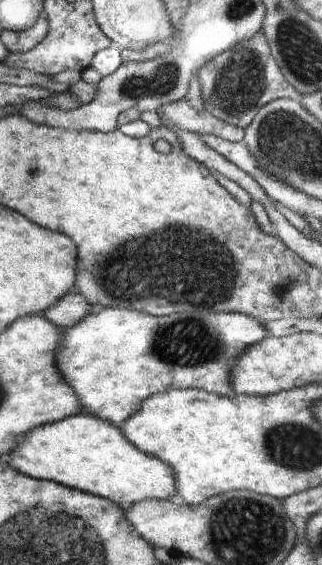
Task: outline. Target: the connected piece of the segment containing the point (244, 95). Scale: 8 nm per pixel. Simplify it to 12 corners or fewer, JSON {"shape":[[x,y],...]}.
{"shape":[[261,29],[197,71],[202,109],[245,130],[296,91]]}

